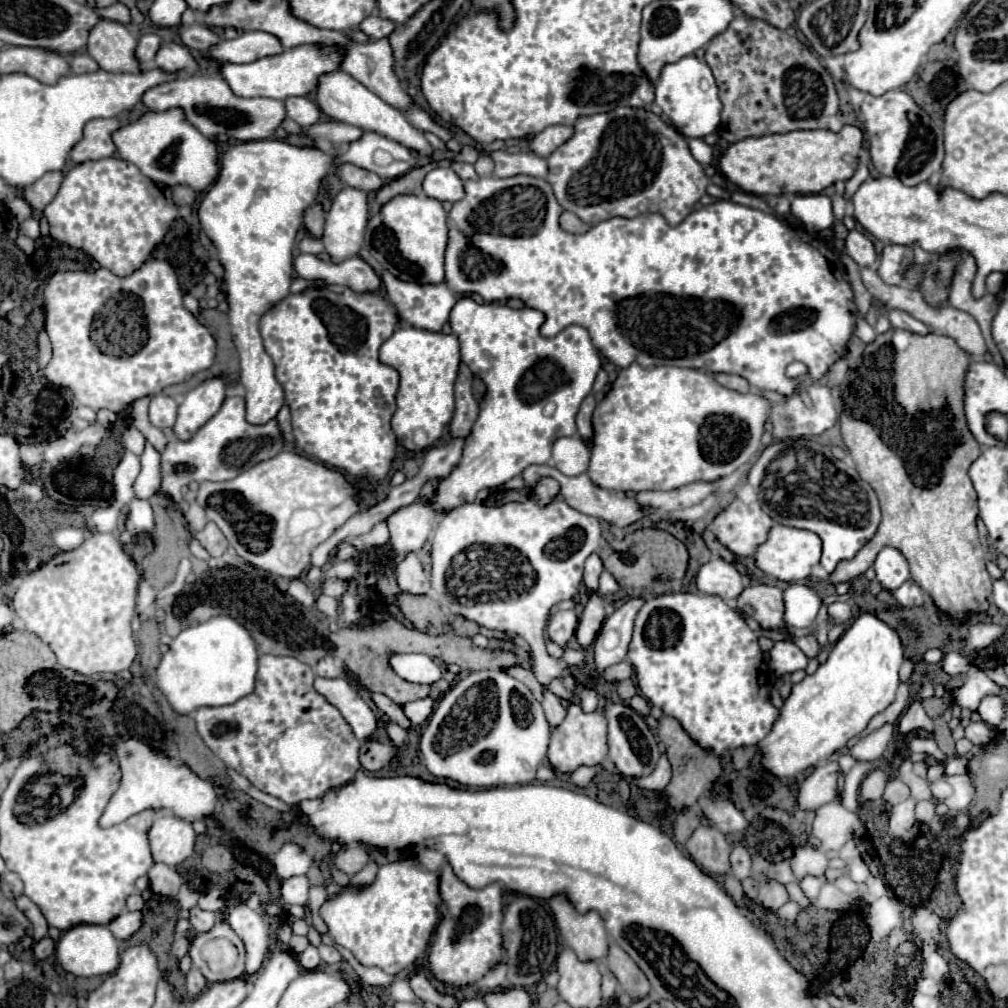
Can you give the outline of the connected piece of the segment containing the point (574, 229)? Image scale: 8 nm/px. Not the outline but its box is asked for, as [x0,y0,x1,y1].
[561,211,589,233]

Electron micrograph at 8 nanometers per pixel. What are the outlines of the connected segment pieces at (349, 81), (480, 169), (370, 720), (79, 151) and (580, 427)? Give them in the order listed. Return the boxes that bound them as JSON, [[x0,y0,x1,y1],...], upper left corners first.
[[317,71,431,155],[475,155,495,175],[313,677,377,741],[71,119,121,163],[577,395,597,441]]

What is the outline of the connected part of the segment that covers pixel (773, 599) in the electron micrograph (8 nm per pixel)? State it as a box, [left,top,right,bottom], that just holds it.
[737,585,783,629]

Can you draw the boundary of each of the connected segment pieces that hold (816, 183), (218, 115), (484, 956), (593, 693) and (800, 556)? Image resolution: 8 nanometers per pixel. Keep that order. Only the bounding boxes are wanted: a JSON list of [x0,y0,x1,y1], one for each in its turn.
[[719,125,863,195],[143,73,287,141],[429,865,503,987],[581,687,599,711],[755,525,821,583]]

